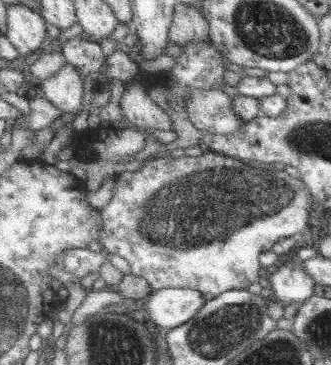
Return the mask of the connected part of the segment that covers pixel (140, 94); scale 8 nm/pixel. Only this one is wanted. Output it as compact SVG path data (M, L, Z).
M142 83L126 85L120 99L120 111L124 119L129 120L134 127L144 130L146 127L162 130L172 130L170 115L150 99L148 88Z

